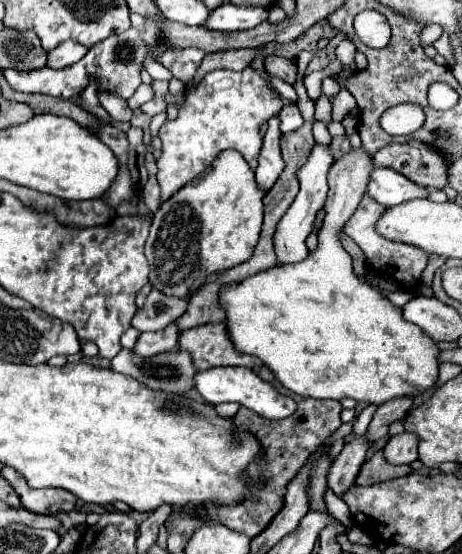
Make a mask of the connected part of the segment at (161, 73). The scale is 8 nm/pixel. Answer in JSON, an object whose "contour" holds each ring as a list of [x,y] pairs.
{"contour":[[[151,51],[148,52],[145,61],[144,67],[147,67],[147,71],[149,71],[149,75],[153,77],[153,79],[171,79],[173,75],[169,73],[169,69],[165,69],[161,63],[157,63],[157,61],[153,61],[153,57]]]}

